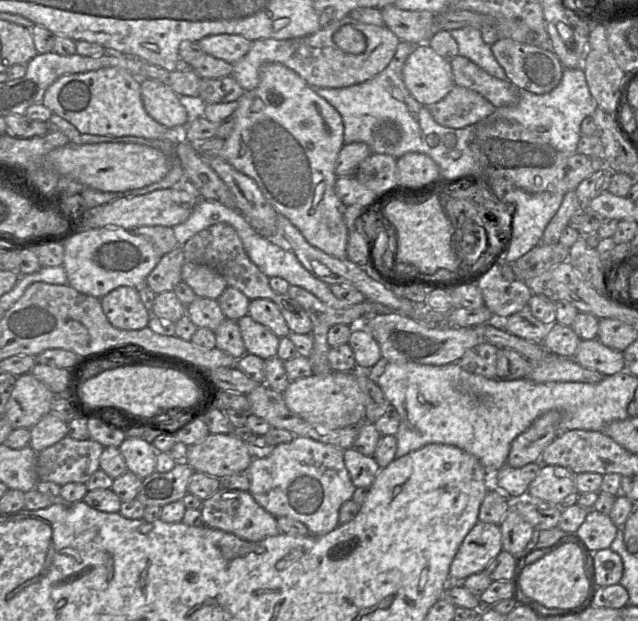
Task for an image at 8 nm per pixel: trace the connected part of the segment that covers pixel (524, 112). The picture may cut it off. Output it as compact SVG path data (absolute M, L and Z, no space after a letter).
M565 68L561 81L552 91L546 94L534 94L527 90L520 89L520 98L515 106L498 107L488 118L478 123L490 124L498 120L516 122L555 149L565 153L576 153L577 144L581 137L581 122L585 117L593 115L596 108L597 103L589 91L584 71L582 69Z

